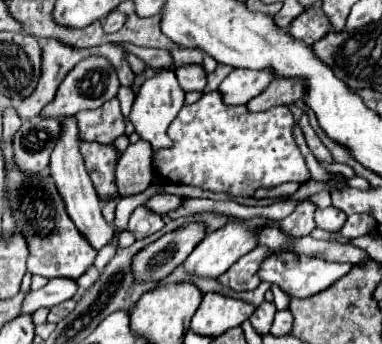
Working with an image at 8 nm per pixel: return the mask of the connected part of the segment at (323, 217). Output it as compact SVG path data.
M324 208L324 210L316 210L316 226L322 228L322 230L328 230L328 232L340 232L344 222L346 222L346 216L344 212L336 210L336 208Z

